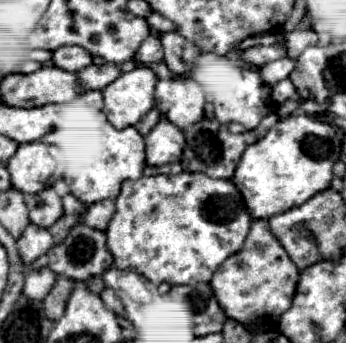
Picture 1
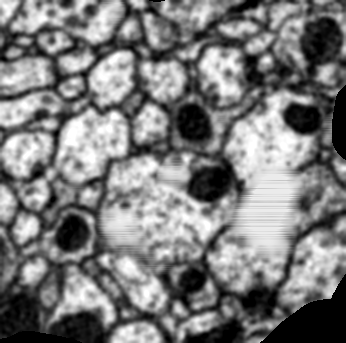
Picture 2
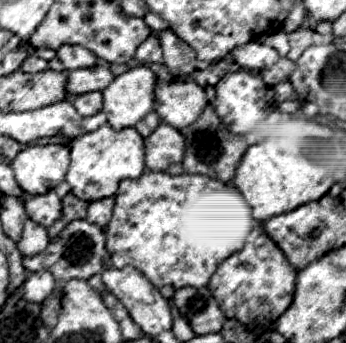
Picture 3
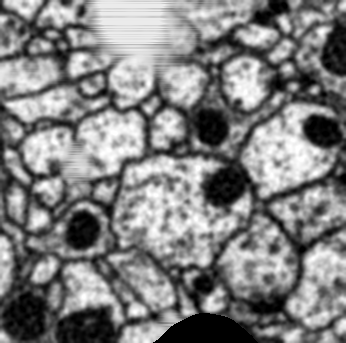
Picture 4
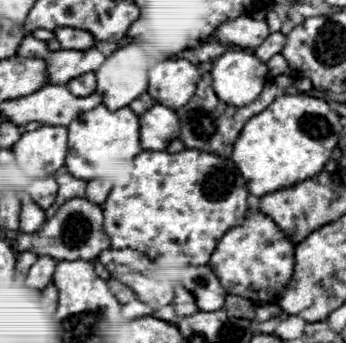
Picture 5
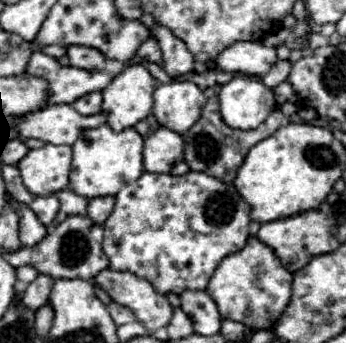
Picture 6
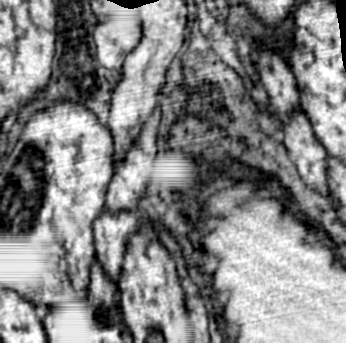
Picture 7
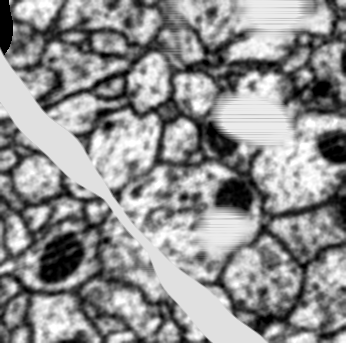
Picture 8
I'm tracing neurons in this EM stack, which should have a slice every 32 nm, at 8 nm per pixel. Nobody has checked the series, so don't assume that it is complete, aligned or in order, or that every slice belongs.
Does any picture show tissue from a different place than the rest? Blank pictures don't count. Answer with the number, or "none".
7

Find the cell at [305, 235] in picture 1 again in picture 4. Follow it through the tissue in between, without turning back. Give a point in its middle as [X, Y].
[317, 210]

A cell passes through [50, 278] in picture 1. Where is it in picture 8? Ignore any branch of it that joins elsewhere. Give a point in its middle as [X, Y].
[15, 313]

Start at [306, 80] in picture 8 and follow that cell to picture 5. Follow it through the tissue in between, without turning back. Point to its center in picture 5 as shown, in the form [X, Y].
[277, 65]

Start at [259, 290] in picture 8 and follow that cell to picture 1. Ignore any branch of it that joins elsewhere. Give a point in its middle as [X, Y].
[255, 287]

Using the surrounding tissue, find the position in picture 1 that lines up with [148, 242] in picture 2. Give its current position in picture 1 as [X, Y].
[155, 263]

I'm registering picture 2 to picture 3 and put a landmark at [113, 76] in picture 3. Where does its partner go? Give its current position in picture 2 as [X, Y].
[95, 58]

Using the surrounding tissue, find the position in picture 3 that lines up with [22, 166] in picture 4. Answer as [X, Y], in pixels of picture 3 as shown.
[17, 184]

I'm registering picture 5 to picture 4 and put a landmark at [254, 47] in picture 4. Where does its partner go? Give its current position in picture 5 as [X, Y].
[244, 43]

